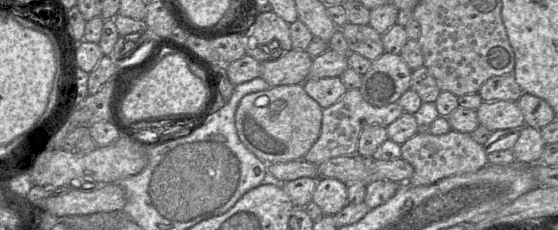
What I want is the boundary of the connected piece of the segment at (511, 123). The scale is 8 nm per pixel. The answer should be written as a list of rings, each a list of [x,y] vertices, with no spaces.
[[[482,101],[476,112],[479,124],[488,128],[491,132],[522,128],[525,125],[524,116],[515,101]]]

